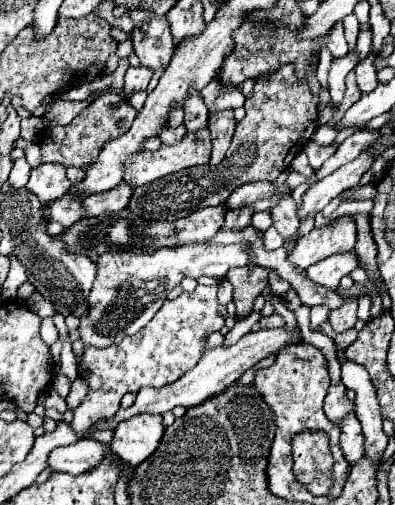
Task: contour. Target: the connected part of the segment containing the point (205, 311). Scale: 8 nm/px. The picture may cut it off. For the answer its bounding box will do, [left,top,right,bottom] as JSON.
[70,286,224,436]

